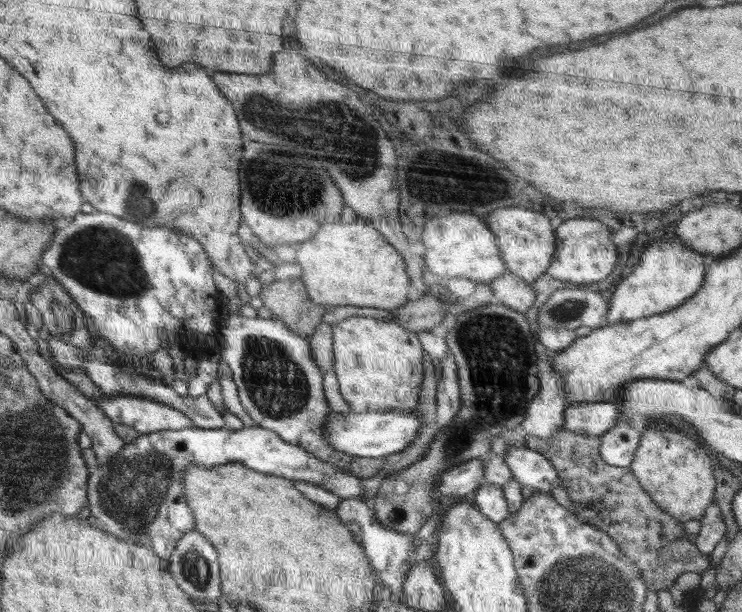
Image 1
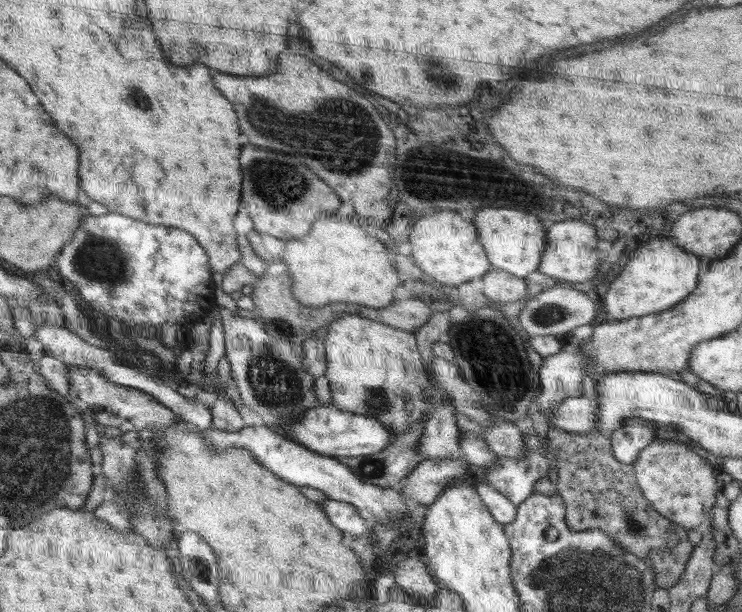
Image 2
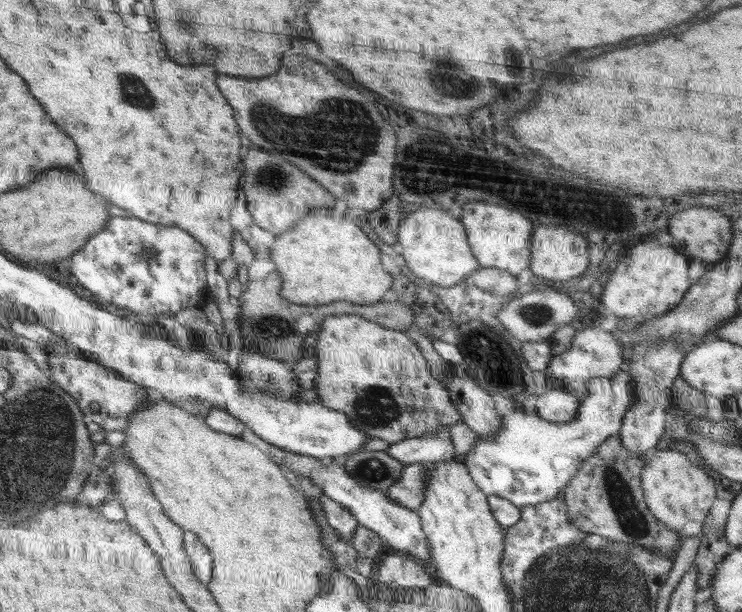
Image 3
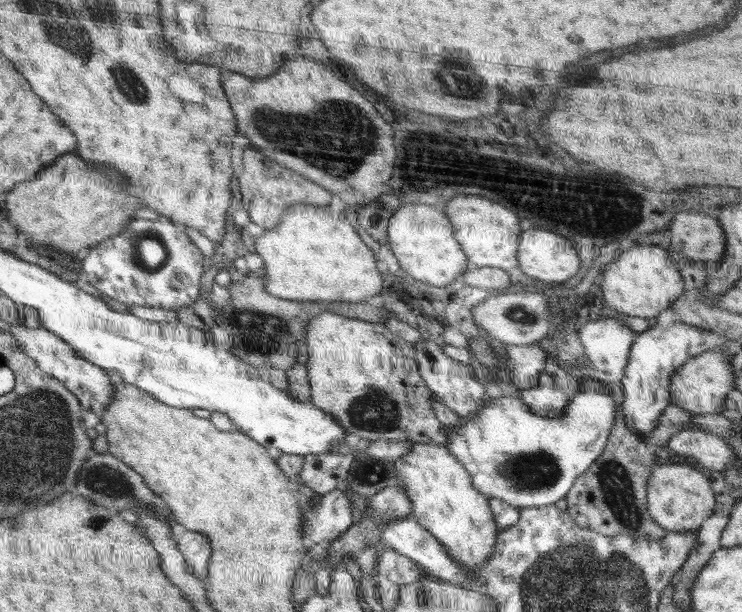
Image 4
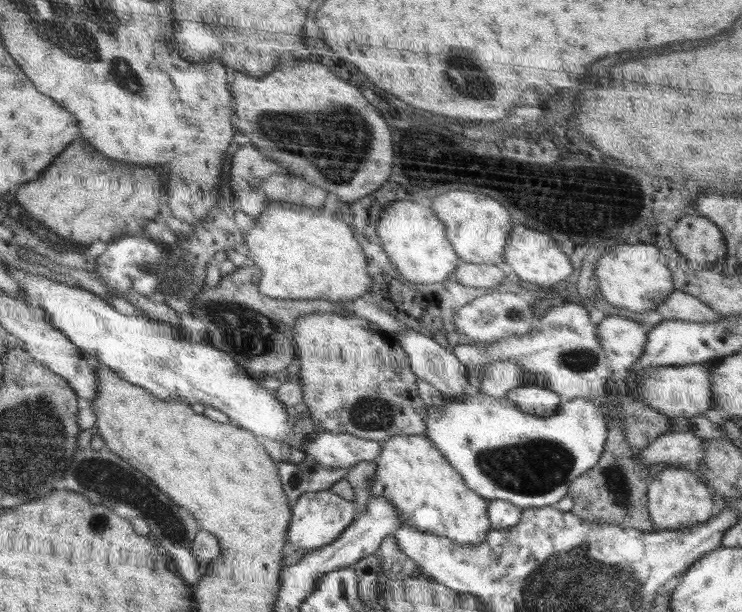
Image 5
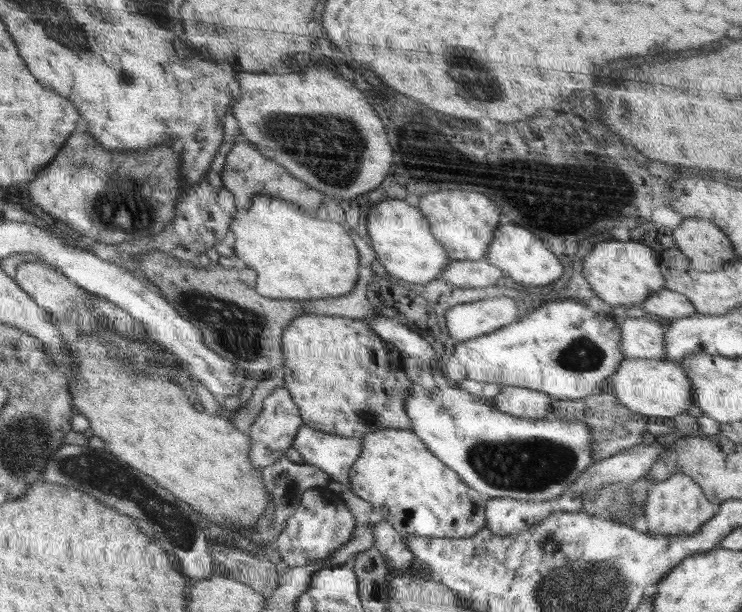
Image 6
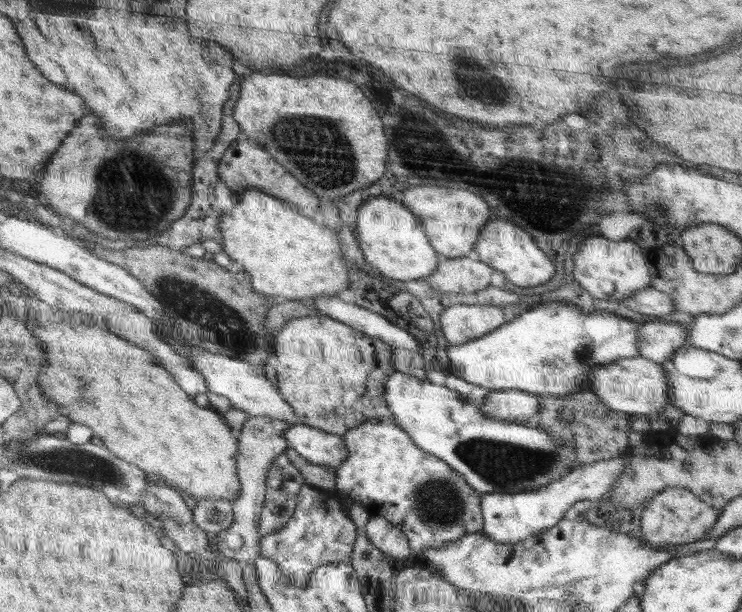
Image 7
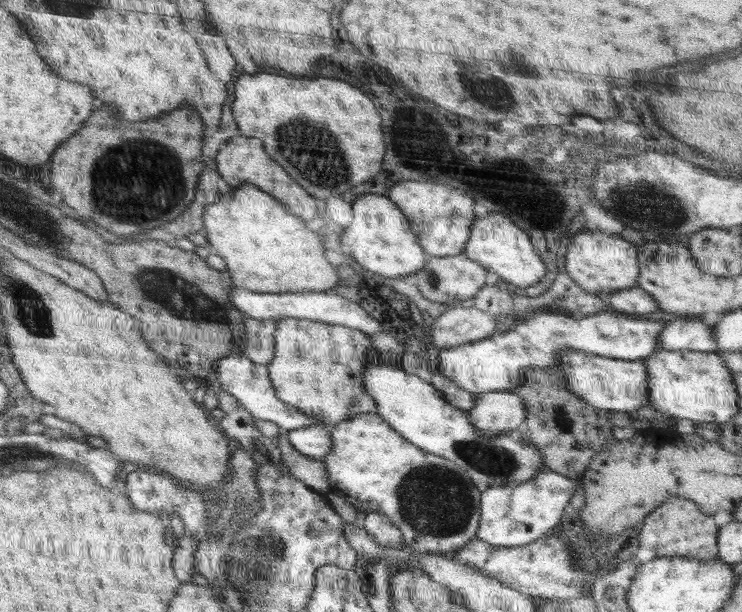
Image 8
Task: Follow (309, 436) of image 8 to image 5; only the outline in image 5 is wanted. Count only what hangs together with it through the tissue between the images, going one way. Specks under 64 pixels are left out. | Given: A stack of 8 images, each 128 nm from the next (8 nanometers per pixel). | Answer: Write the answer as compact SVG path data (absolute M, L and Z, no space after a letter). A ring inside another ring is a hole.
M319 431L298 449L314 457L324 467L350 467L362 461L374 461L382 445L377 440L358 438L354 434Z

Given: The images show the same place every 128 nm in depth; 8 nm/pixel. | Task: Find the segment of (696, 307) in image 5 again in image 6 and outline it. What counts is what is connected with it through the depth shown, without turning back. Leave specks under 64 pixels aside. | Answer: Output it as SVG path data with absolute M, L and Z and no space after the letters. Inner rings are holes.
M666 288L650 294L640 308L651 315L658 315L671 320L697 314L696 308L688 300L688 297Z

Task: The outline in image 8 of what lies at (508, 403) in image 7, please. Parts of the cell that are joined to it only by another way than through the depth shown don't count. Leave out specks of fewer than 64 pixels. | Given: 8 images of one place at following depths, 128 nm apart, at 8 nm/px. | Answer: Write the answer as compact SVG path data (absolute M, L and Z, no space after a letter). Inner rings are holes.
M510 390L486 392L468 411L468 419L484 436L521 429L526 418L524 399Z

